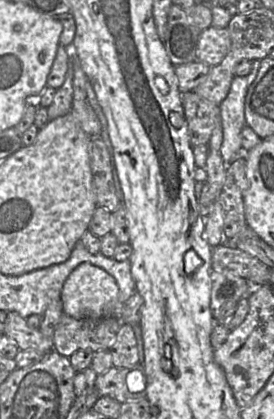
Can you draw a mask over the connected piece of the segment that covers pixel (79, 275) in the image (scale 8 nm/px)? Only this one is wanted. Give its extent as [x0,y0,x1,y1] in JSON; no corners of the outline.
[61,262,124,319]

